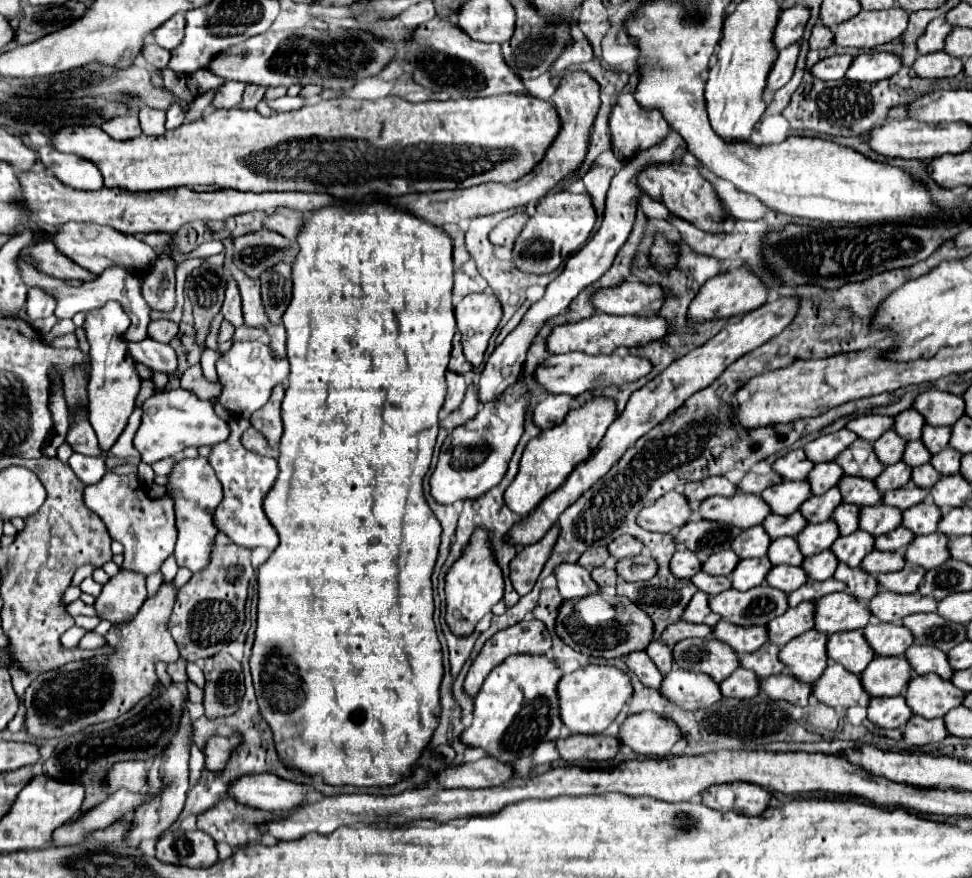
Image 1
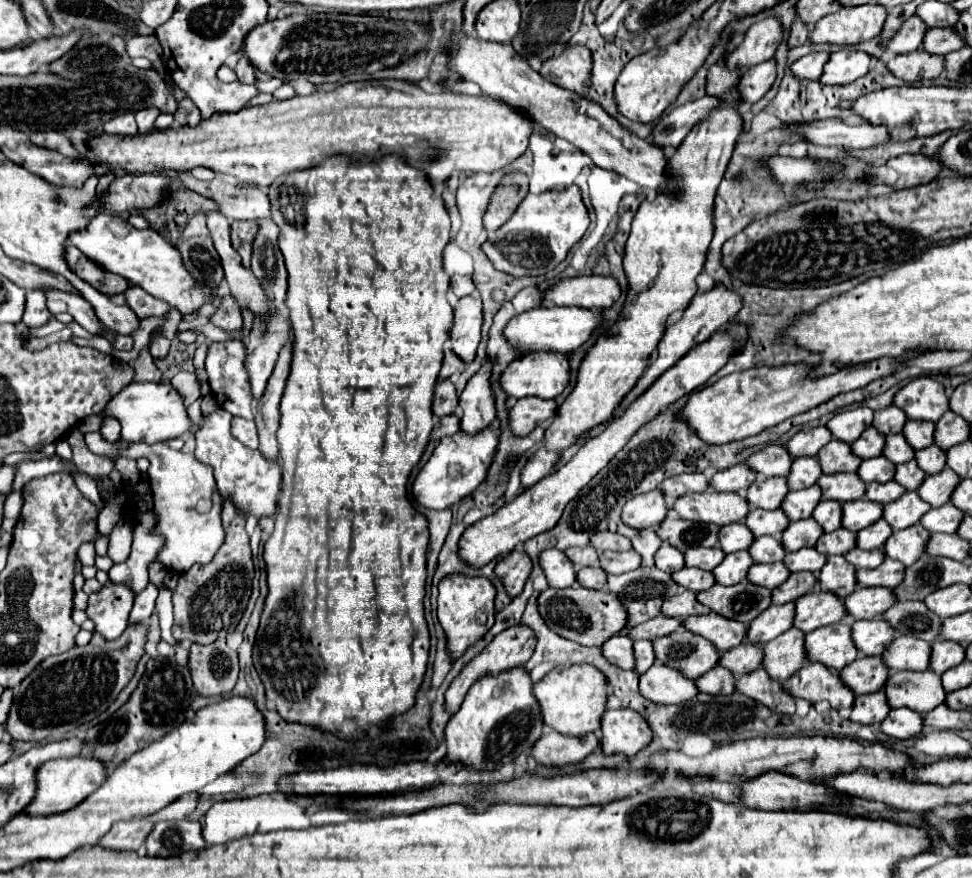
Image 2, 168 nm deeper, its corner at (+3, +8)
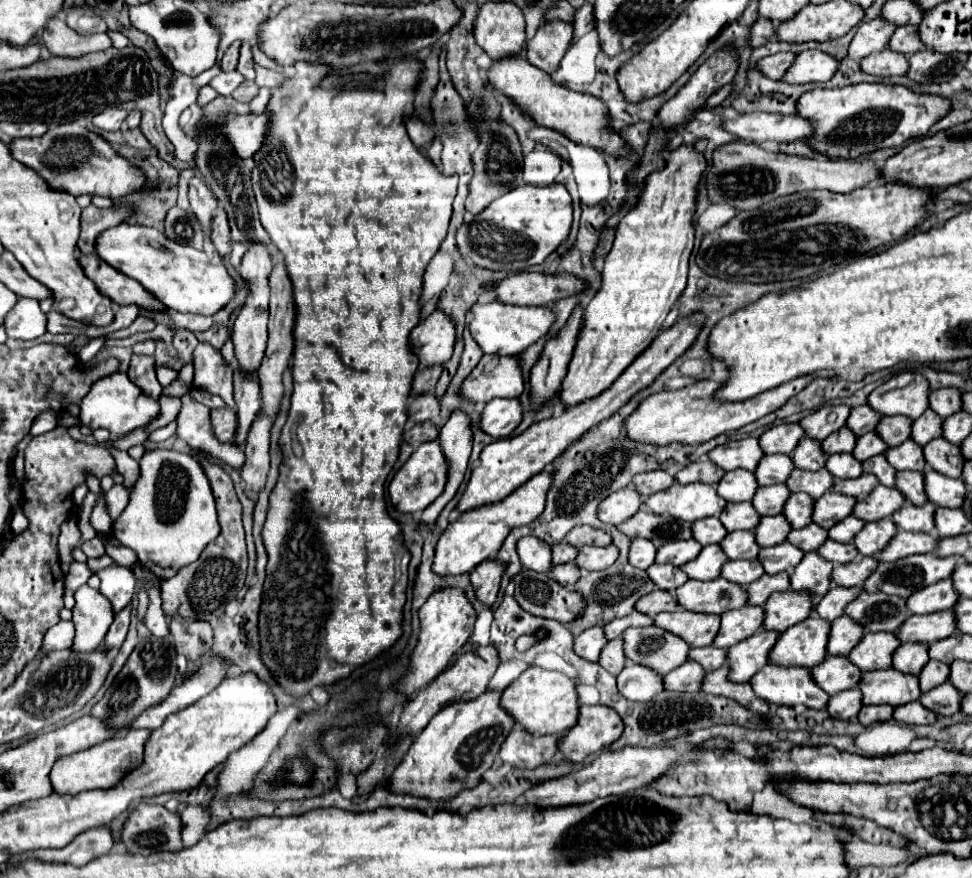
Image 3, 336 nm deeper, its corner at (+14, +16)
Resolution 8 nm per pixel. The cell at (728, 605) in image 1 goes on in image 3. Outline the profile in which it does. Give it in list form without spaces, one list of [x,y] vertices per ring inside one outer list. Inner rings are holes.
[[[716,578],[710,582],[688,580],[676,590],[676,602],[680,608],[702,614],[722,614],[746,604],[746,592],[742,586]]]

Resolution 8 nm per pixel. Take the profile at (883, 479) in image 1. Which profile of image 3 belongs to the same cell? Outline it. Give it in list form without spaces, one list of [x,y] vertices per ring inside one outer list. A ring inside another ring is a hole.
[[[832,454],[824,466],[834,478],[858,478],[862,474],[862,464],[852,454]]]

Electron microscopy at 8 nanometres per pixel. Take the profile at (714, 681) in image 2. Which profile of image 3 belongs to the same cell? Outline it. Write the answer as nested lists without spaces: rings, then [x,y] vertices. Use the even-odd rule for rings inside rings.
[[[688,660],[680,668],[662,676],[662,684],[664,684],[664,690],[698,692],[702,678],[704,678],[704,670],[700,668],[700,664],[694,664],[692,660]]]

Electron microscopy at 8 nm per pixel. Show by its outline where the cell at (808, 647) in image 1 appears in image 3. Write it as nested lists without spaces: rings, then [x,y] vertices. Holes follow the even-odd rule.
[[[762,630],[730,646],[726,652],[726,658],[730,664],[728,680],[748,682],[760,668],[764,668],[764,664],[768,662],[768,652],[772,644],[776,644],[776,640],[778,640],[776,632]]]

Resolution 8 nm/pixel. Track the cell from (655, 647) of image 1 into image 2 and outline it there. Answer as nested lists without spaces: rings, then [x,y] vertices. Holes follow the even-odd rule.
[[[637,640],[635,642],[635,660],[637,660],[637,668],[635,672],[643,674],[645,670],[649,670],[655,662],[655,650],[651,648],[651,640]]]

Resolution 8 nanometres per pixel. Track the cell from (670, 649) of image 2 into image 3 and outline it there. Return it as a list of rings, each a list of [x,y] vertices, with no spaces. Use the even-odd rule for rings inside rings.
[[[658,626],[628,628],[622,634],[624,654],[634,664],[646,666],[664,676],[688,660],[690,646]]]

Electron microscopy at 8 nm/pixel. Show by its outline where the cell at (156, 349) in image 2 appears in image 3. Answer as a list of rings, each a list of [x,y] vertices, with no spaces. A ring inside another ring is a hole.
[[[134,354],[126,374],[132,380],[132,384],[136,384],[146,396],[152,396],[152,398],[160,396],[162,386],[156,380],[156,374],[154,374],[154,358],[150,358],[150,356],[136,356]]]

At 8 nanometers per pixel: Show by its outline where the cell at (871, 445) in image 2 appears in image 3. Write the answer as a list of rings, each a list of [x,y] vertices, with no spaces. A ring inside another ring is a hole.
[[[846,426],[840,428],[840,430],[836,430],[836,432],[832,432],[832,436],[828,436],[826,440],[820,442],[822,450],[824,450],[828,456],[830,456],[830,454],[852,452],[854,444],[856,444],[856,436],[854,436]]]

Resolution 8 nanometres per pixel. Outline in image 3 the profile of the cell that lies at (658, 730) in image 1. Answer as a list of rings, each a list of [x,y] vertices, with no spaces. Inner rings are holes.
[[[602,704],[582,706],[578,722],[560,736],[558,752],[564,760],[582,762],[588,754],[608,750],[614,740],[624,732],[620,716]]]

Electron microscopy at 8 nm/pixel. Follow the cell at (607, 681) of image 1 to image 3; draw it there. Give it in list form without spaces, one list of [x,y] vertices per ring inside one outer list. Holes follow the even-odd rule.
[[[530,666],[524,670],[504,692],[502,692],[502,702],[500,706],[514,718],[518,726],[522,726],[526,732],[534,732],[534,736],[544,736],[544,734],[562,734],[572,724],[578,720],[578,694],[576,694],[576,684],[552,670],[544,670],[538,666]]]

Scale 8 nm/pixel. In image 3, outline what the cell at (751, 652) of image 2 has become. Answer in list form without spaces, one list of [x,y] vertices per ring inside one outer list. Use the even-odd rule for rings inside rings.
[[[704,646],[704,648],[692,648],[688,652],[688,658],[698,662],[706,672],[712,672],[720,668],[726,662],[726,650],[720,650],[716,646]]]

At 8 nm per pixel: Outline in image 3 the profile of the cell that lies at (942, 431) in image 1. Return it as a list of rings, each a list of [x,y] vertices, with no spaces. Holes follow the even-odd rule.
[[[884,416],[876,426],[876,434],[888,446],[900,446],[910,438],[910,428],[912,428],[912,420],[904,416]]]

